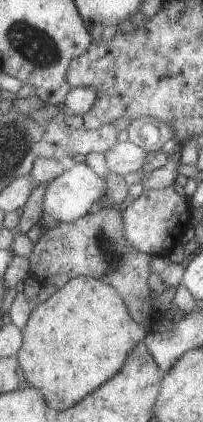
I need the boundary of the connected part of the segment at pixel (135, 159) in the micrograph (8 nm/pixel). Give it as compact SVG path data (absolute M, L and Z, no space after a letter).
M121 139L111 149L106 151L106 167L109 172L125 176L130 172L139 172L147 152L129 140Z

